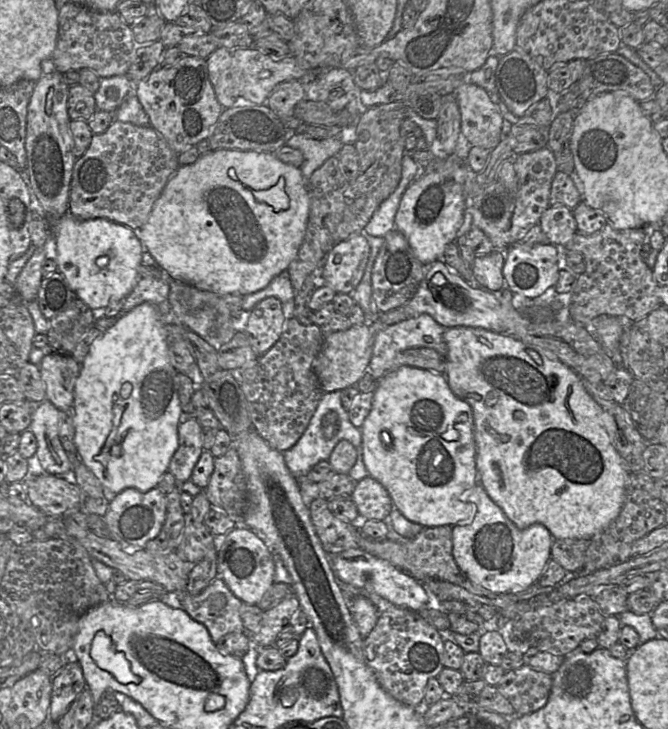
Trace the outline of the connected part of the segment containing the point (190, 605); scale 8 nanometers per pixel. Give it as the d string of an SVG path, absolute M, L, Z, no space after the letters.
M222 578L214 579L198 595L181 593L182 609L195 621L203 624L216 644L229 633L245 633L240 617L242 601L228 588Z

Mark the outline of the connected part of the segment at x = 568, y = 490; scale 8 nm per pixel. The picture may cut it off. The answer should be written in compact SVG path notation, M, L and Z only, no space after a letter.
M466 326L446 328L444 341L448 349L444 374L448 386L455 396L471 407L478 483L484 488L491 500L501 508L518 529L523 530L532 524L540 523L549 530L553 539L592 539L606 529L621 511L630 472L625 460L613 445L613 422L610 415L588 394L580 376L548 350L526 345L511 336L483 328Z

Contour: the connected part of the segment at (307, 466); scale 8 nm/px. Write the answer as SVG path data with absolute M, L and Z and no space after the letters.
M341 391L324 393L300 439L290 449L282 452L285 464L295 477L306 476L314 465L329 459L334 447L341 440L349 441L356 449L356 462L348 476L358 482L369 475L363 463L361 431L350 422L348 412L342 407Z

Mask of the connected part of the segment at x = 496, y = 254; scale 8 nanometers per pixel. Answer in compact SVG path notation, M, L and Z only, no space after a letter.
M499 250L475 256L472 264L472 273L475 280L488 291L500 290L505 284L504 262L505 252Z

